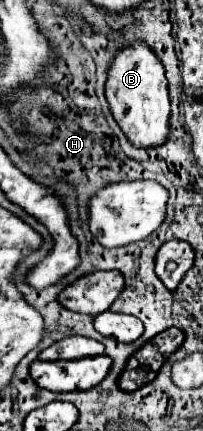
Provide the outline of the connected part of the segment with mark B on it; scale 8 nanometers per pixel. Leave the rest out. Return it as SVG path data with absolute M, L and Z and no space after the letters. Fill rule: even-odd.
M145 44L125 46L113 60L109 68L109 78L105 86L105 96L111 106L115 122L121 126L125 136L135 148L159 148L169 140L169 92L165 68L157 56Z

